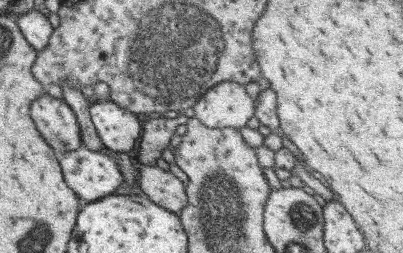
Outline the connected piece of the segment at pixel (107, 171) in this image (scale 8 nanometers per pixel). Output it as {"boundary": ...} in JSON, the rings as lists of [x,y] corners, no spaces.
{"boundary":[[[80,146],[63,152],[58,165],[66,186],[88,203],[112,195],[116,187],[124,185],[120,168],[108,152],[92,152]]]}

